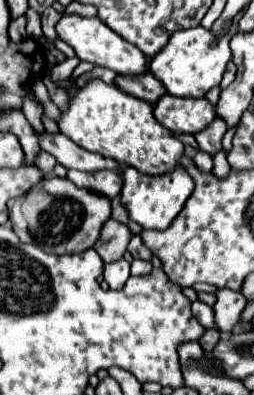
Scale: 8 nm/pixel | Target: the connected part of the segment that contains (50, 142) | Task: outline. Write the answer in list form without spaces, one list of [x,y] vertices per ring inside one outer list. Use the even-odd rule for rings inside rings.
[[[50,133],[42,135],[40,145],[42,145],[44,151],[54,155],[56,161],[60,165],[64,165],[66,169],[78,169],[78,171],[88,171],[88,173],[102,171],[102,169],[122,173],[122,169],[124,169],[122,163],[118,163],[114,159],[104,159],[98,153],[90,153],[90,151],[78,147],[76,143],[72,143],[62,133],[60,135],[50,135]]]

